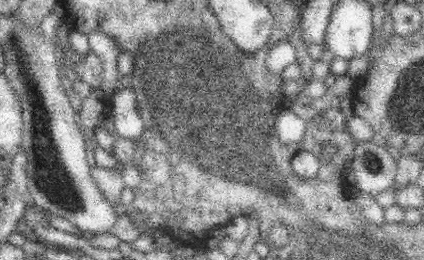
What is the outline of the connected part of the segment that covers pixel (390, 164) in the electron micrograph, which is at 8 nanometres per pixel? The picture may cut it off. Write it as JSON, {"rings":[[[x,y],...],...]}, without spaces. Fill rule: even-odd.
{"rings":[[[380,141],[357,142],[349,162],[355,176],[354,188],[377,196],[393,186],[398,162]]]}

